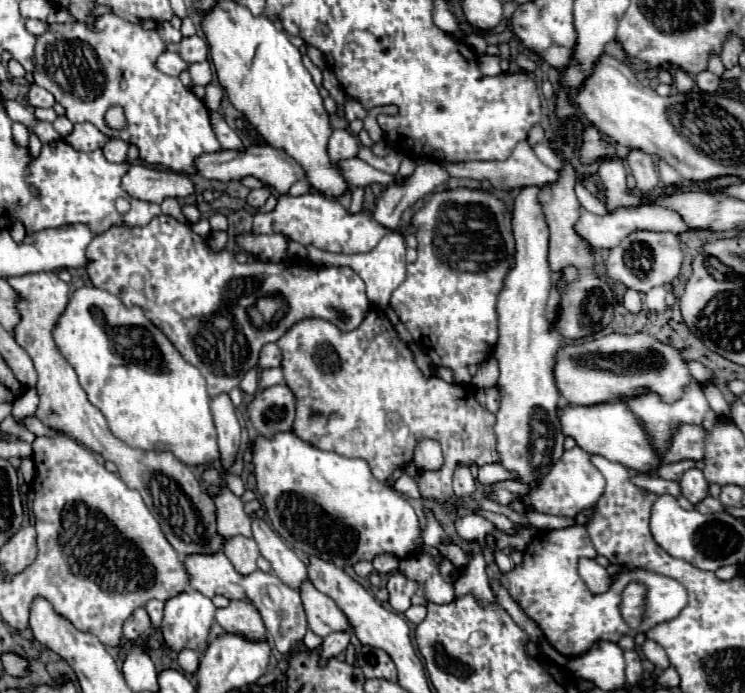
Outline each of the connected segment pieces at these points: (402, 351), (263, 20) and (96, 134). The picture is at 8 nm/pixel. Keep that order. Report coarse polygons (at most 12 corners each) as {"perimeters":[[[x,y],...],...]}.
{"perimeters":[[[386,313],[278,341],[292,431],[386,481],[420,439],[500,461],[470,383],[424,377]],[[266,15],[202,17],[220,85],[270,147],[338,199],[348,181],[300,51]],[[78,123],[66,141],[96,151],[108,137],[92,123]]]}

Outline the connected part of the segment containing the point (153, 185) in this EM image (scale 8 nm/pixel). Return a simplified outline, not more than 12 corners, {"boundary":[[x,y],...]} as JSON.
{"boundary":[[132,165],[122,189],[162,203],[196,191],[186,173]]}

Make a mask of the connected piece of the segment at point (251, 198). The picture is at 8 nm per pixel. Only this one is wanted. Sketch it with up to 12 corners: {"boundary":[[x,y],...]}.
{"boundary":[[268,187],[252,189],[246,197],[248,205],[260,209],[272,195]]}

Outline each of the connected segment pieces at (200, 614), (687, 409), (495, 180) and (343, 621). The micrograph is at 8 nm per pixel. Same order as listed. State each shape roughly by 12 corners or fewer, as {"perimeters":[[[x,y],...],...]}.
{"perimeters":[[[186,589],[164,607],[162,635],[176,653],[204,653],[214,603]],[[692,383],[676,403],[656,395],[630,399],[628,407],[646,425],[658,451],[676,427],[702,425],[708,401]],[[520,141],[506,161],[440,161],[450,177],[494,189],[550,185],[558,173]],[[302,585],[308,629],[326,637],[352,631],[348,617],[330,597]]]}

